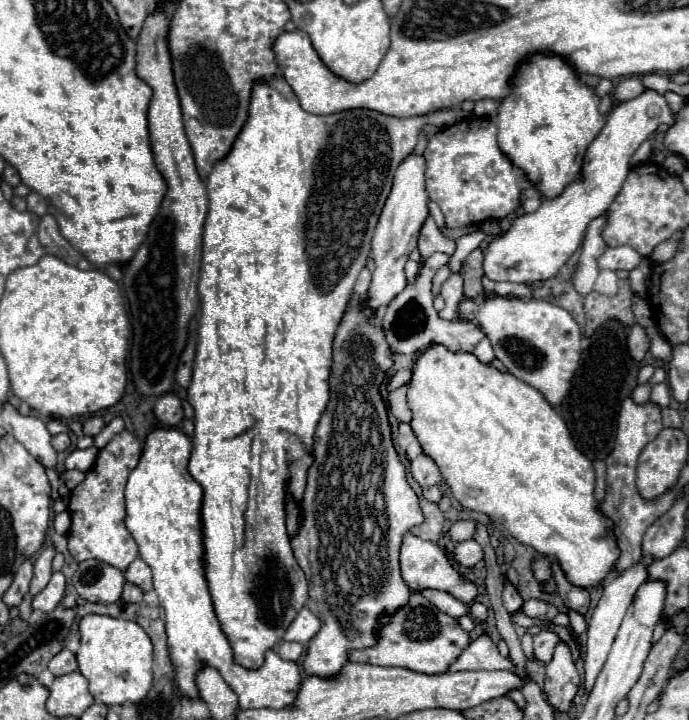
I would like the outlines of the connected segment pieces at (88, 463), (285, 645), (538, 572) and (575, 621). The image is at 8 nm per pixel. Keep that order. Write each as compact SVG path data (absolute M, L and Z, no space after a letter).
M88 448L88 450L74 450L70 452L70 456L64 462L64 470L72 470L78 468L82 472L86 472L88 468L92 468L94 460L98 456L98 448Z
M282 640L276 646L276 652L278 652L278 656L282 660L298 660L300 654L302 654L302 644L298 644L298 642L284 642Z
M540 556L540 560L534 562L532 570L534 570L534 576L536 576L540 582L544 582L544 588L546 588L548 592L556 590L556 584L554 584L552 572L550 572L550 564L548 564L548 560L546 560L544 556Z
M568 610L568 618L570 618L570 626L576 634L582 634L586 630L586 620L582 614L578 614L576 610Z

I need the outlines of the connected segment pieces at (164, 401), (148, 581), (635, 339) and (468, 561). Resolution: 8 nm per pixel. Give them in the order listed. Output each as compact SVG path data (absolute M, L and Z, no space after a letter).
M164 394L154 404L154 416L162 426L178 426L184 420L180 398L174 394Z
M136 558L128 566L128 570L124 572L124 578L130 584L136 584L142 592L150 592L152 590L152 570L150 570L150 566L142 558Z
M640 324L630 326L630 330L628 330L628 350L630 350L632 358L636 362L640 362L644 358L644 354L648 352L648 348L650 348L650 338L646 336L646 330Z
M466 540L466 542L456 544L454 558L456 558L456 562L458 562L460 566L472 568L474 564L478 564L478 562L484 558L484 550L480 548L480 544L478 544L476 540Z

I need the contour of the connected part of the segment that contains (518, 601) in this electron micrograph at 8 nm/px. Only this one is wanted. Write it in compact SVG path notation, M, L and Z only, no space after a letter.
M504 580L504 590L502 590L502 602L504 602L504 608L512 614L512 612L518 612L520 606L522 606L522 598L516 590L516 586L510 582L510 580Z

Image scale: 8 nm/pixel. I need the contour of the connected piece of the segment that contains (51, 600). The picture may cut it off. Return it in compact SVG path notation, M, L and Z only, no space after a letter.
M54 572L52 578L50 578L50 582L48 582L48 586L40 594L36 594L32 598L32 610L52 612L60 604L62 596L64 596L64 588L66 588L64 574L62 572Z

